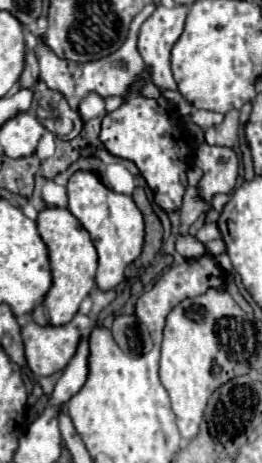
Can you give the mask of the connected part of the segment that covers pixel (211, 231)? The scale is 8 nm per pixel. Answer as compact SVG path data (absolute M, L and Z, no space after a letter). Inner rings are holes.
M205 223L199 231L197 231L197 239L201 239L201 241L211 241L211 239L217 239L221 233L219 233L219 229L217 229L217 225L215 223Z

